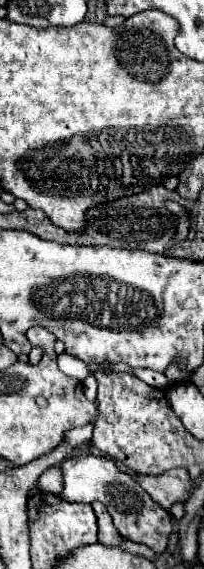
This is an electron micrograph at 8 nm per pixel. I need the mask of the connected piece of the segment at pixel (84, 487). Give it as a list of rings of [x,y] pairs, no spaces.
[[[77,453],[67,461],[63,461],[61,467],[65,479],[65,489],[61,493],[63,499],[77,503],[101,501],[113,515],[113,523],[125,539],[131,539],[135,543],[145,543],[155,553],[165,551],[169,535],[173,531],[169,513],[159,503],[155,503],[151,495],[133,477],[123,473],[113,459],[91,453]]]

